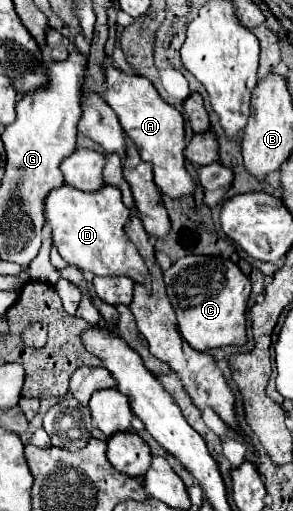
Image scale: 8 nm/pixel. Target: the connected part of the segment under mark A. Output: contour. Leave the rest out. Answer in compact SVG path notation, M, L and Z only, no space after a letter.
M108 67L106 81L108 81L108 93L104 95L104 99L116 111L120 125L128 133L132 143L136 143L142 149L142 159L154 165L154 181L158 189L172 199L194 195L198 185L184 167L186 137L184 137L182 113L176 107L168 105L146 77L126 75L114 67Z

